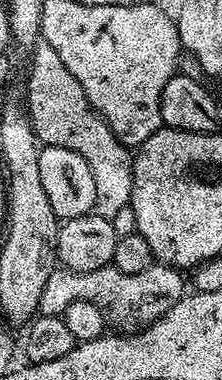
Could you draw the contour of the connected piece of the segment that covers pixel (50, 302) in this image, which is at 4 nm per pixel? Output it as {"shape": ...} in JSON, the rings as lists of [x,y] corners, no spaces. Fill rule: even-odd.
{"shape":[[[158,262],[151,264],[149,270],[141,270],[141,274],[121,274],[121,270],[113,266],[88,272],[74,272],[57,266],[45,282],[38,315],[62,316],[65,306],[73,302],[93,302],[93,306],[97,306],[97,310],[105,314],[108,329],[119,334],[144,332],[150,324],[160,320],[183,299],[183,276],[180,269]]]}

